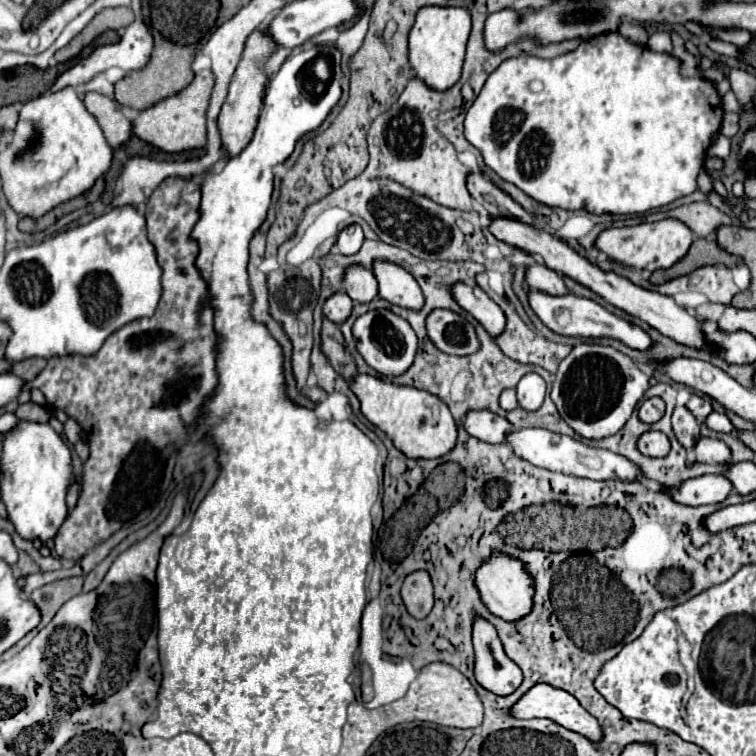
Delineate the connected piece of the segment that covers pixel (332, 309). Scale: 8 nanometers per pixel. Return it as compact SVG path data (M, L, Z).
M334 292L332 296L326 298L326 302L324 302L324 306L322 306L322 312L324 312L324 316L330 318L332 322L342 324L342 322L350 316L350 312L352 312L352 300L350 300L350 296L344 294L344 292Z

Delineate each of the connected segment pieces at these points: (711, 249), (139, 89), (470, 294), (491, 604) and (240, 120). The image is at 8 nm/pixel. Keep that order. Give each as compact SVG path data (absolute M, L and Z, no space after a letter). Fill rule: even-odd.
M698 238L698 240L692 242L688 254L680 262L676 262L674 266L670 266L666 270L656 270L650 276L650 284L664 284L664 282L668 282L672 278L690 274L692 270L696 270L696 266L708 266L708 264L720 264L720 262L724 266L728 266L728 268L734 268L738 264L738 256L728 254L716 242Z
M152 34L154 36L154 50L152 56L148 60L148 64L140 70L130 72L130 76L124 76L122 80L118 80L114 86L116 90L116 102L120 106L130 106L136 110L144 110L176 92L180 92L184 86L188 86L194 78L190 64L196 56L196 46L176 46L164 38L160 38L160 34Z
M456 282L450 286L450 292L458 306L470 312L486 328L486 332L490 332L490 336L498 336L504 330L504 312L494 300L488 298L488 294L482 288L470 286L466 282Z
M492 552L490 558L486 558L480 568L476 570L476 588L480 592L480 598L484 606L498 618L506 622L516 622L532 612L534 606L534 578L526 570L524 562L516 556L510 556L506 552Z
M256 30L246 40L244 56L242 56L242 60L240 60L236 72L234 72L228 98L226 98L222 112L218 116L218 130L220 130L220 136L222 136L222 148L224 148L228 158L240 154L240 150L244 150L244 146L248 146L248 142L252 140L252 134L254 134L254 128L256 128L256 122L258 122L258 114L260 114L260 106L262 106L264 84L268 82L268 78L264 74L264 64L274 50L276 50L274 42L262 30Z

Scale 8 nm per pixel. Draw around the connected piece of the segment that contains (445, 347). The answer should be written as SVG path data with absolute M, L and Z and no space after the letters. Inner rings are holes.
M432 310L426 318L426 332L434 346L446 354L468 356L480 348L472 324L452 310Z

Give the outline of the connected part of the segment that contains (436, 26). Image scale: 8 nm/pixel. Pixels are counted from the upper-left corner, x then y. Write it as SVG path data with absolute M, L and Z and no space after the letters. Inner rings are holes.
M422 6L416 14L416 22L410 30L408 48L410 64L420 80L434 90L446 90L454 86L462 72L466 54L466 42L470 34L470 12L462 6Z

